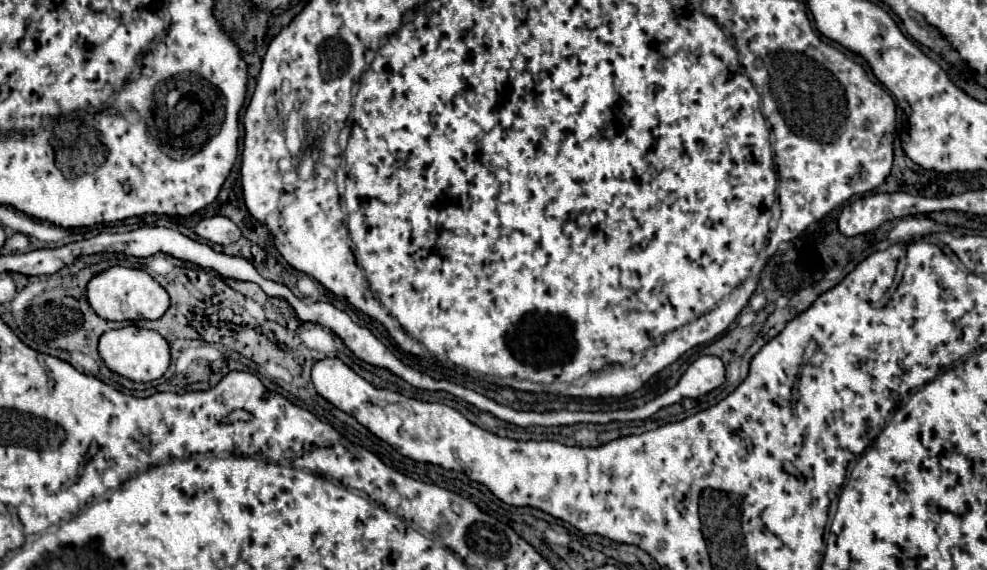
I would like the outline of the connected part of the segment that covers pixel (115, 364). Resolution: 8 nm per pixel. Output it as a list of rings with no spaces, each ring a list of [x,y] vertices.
[[[126,326],[120,330],[108,330],[100,338],[100,358],[102,362],[116,374],[134,380],[134,382],[150,382],[158,380],[170,366],[170,348],[168,342],[154,330],[144,330],[136,326]]]

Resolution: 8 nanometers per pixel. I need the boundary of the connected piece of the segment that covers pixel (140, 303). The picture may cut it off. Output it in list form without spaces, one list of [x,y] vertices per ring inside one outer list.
[[[114,266],[88,282],[88,302],[106,320],[158,320],[170,308],[168,292],[144,270]]]

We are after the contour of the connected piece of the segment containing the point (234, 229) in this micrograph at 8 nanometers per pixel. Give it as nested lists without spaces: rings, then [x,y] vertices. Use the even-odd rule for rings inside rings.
[[[212,216],[212,218],[204,218],[198,222],[198,226],[194,228],[194,232],[204,238],[210,240],[214,244],[234,244],[236,240],[240,240],[240,228],[228,220],[226,216]]]

